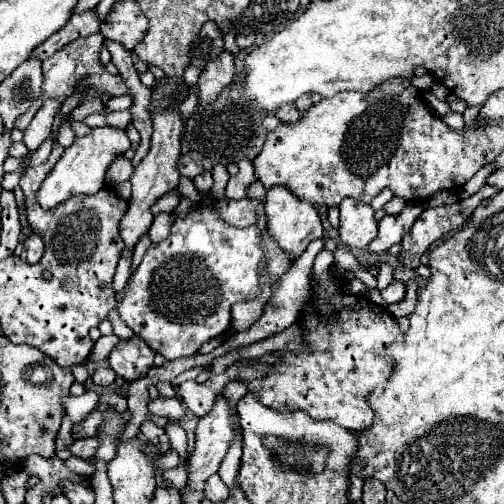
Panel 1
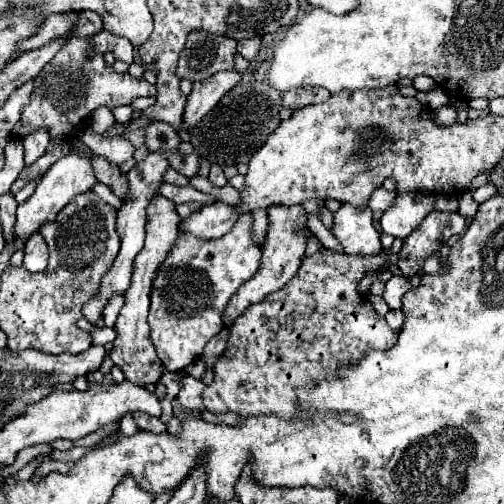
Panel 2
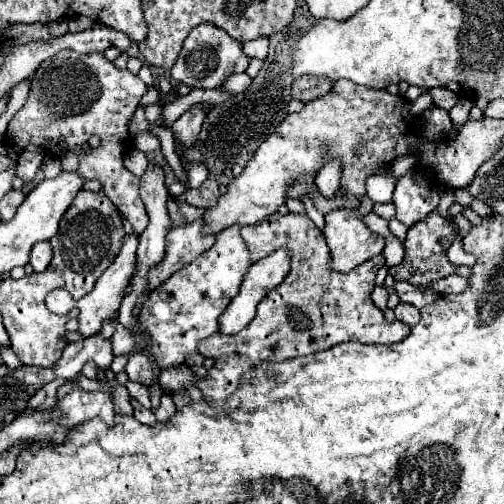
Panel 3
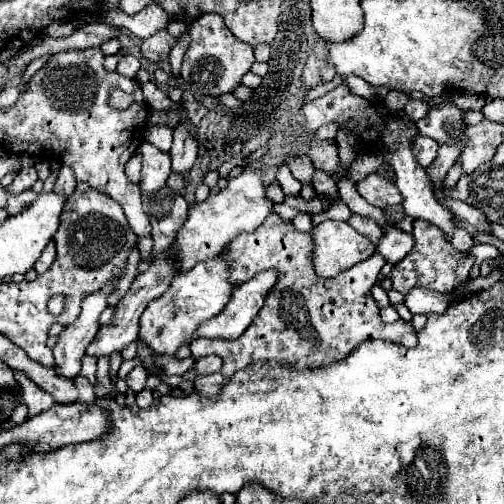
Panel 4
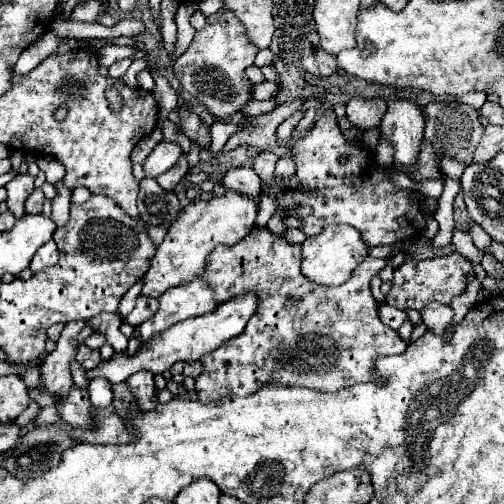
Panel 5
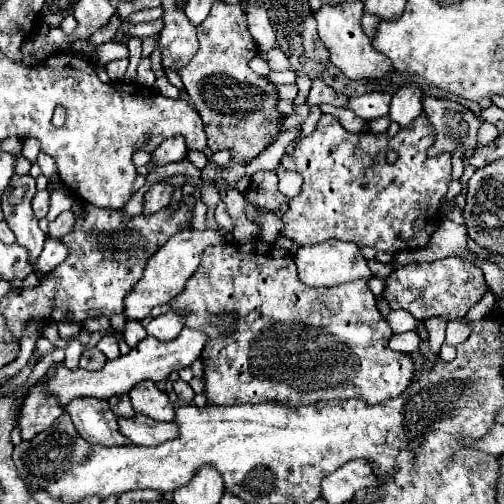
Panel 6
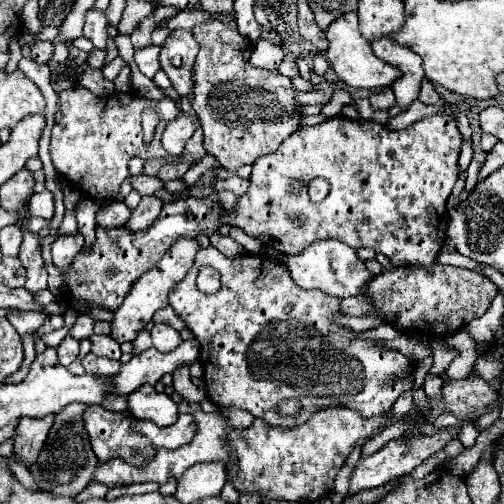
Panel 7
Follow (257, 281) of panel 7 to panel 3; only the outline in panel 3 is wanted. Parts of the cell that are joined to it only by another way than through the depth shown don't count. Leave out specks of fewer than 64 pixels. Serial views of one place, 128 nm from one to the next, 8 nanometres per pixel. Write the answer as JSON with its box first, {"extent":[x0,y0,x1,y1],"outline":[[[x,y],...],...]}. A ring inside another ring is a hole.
{"extent":[196,214,410,400],"outline":[[[272,214],[268,216],[262,224],[254,224],[254,226],[244,226],[240,230],[248,250],[250,250],[250,260],[252,264],[262,260],[264,256],[272,254],[278,248],[286,248],[290,254],[290,272],[284,278],[284,282],[270,290],[266,294],[266,298],[260,302],[254,320],[238,334],[234,336],[224,336],[224,334],[214,334],[208,336],[206,340],[200,342],[198,352],[204,358],[214,358],[216,364],[214,368],[208,370],[208,374],[204,378],[196,378],[196,386],[202,390],[204,400],[226,400],[230,398],[236,388],[240,386],[240,376],[246,372],[246,368],[258,364],[258,362],[282,362],[294,356],[308,356],[314,352],[322,352],[328,350],[332,346],[338,344],[338,338],[350,338],[350,340],[358,340],[364,344],[396,344],[402,338],[408,338],[410,334],[410,326],[394,320],[394,322],[386,322],[384,314],[380,308],[374,306],[370,292],[374,290],[374,278],[376,272],[384,266],[384,256],[378,254],[376,258],[370,258],[366,262],[362,262],[360,266],[352,268],[346,274],[340,272],[332,272],[330,270],[330,250],[326,246],[326,240],[322,236],[322,232],[314,226],[314,222],[306,216],[306,214]]]}

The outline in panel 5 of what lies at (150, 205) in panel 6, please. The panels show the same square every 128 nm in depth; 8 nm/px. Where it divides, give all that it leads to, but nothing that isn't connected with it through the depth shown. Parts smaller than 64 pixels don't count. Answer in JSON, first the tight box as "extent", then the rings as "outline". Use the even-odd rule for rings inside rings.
{"extent":[158,154,188,190],"outline":[[[182,154],[174,168],[170,168],[168,172],[164,172],[164,174],[158,176],[158,184],[164,190],[174,190],[176,184],[186,176],[186,172],[188,172],[188,160],[186,160],[186,154]]]}

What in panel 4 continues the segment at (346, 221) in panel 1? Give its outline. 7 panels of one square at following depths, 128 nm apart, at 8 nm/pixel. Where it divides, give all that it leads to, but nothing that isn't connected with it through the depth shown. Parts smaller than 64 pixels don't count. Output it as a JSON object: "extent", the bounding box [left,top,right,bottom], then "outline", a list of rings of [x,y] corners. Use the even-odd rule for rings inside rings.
{"extent":[310,174,402,278],"outline":[[[370,174],[368,178],[364,178],[362,182],[356,184],[358,186],[358,194],[368,200],[374,206],[388,206],[388,204],[400,204],[402,196],[400,190],[394,188],[394,184],[386,182],[382,176],[378,174]],[[324,220],[312,228],[310,236],[314,240],[312,264],[322,278],[334,278],[376,252],[376,246],[348,222]]]}

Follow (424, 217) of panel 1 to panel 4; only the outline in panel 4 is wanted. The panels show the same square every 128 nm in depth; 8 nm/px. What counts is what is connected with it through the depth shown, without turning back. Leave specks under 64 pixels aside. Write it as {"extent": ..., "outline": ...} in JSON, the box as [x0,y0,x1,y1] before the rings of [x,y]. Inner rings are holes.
{"extent":[392,220,474,294],"outline":[[[414,220],[414,230],[412,230],[414,238],[416,238],[416,246],[414,250],[400,260],[394,270],[392,270],[392,288],[400,294],[410,292],[416,286],[428,288],[428,290],[436,290],[442,294],[450,294],[454,292],[462,282],[468,280],[470,268],[474,264],[474,258],[470,254],[462,254],[456,248],[452,248],[452,244],[448,244],[444,240],[444,234],[438,226],[426,222],[426,220]]]}

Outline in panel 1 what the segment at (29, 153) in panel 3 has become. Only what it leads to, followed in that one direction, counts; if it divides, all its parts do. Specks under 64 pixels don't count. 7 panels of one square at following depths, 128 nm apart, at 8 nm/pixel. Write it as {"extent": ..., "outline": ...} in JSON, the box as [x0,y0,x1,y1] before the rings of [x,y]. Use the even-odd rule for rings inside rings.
{"extent":[22,100,60,152],"outline":[[[46,100],[44,106],[40,108],[40,112],[34,116],[34,120],[30,122],[30,126],[24,130],[24,138],[22,142],[26,144],[26,148],[30,152],[38,150],[38,146],[50,136],[52,130],[52,122],[56,112],[60,110],[60,104],[56,100]]]}

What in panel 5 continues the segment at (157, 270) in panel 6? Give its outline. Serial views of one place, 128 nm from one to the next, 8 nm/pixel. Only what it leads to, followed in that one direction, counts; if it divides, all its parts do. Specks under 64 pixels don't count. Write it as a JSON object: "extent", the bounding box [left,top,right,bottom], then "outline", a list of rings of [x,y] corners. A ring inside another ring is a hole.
{"extent":[142,190,258,298],"outline":[[[228,190],[224,196],[214,198],[210,202],[202,200],[190,202],[180,212],[176,222],[168,228],[164,242],[158,246],[156,256],[152,258],[150,268],[142,278],[144,280],[142,296],[160,298],[168,288],[188,284],[188,280],[192,280],[196,274],[202,274],[206,256],[214,250],[214,246],[218,244],[232,246],[238,240],[242,240],[252,230],[256,214],[258,214],[256,204],[234,190]]]}

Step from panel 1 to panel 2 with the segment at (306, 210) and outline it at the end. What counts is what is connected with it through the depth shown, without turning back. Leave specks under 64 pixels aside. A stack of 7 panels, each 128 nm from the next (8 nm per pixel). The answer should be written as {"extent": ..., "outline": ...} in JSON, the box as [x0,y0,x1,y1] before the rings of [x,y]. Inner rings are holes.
{"extent":[224,206,312,326],"outline":[[[272,206],[268,208],[268,220],[270,220],[270,230],[266,236],[266,242],[262,246],[262,260],[260,260],[260,268],[256,270],[256,276],[252,276],[252,280],[246,280],[238,292],[232,296],[232,300],[228,302],[228,308],[224,310],[224,326],[232,326],[234,320],[254,302],[264,300],[264,296],[268,296],[274,290],[280,290],[300,268],[304,250],[306,250],[306,240],[312,234],[306,228],[306,212],[302,206]]]}

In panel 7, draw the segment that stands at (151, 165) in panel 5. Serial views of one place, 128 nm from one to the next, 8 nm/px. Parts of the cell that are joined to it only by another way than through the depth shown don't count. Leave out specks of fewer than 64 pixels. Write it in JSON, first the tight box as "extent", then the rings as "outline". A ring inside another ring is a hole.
{"extent":[162,100,200,156],"outline":[[[176,100],[176,106],[180,108],[180,116],[176,116],[176,120],[170,120],[164,134],[162,134],[162,146],[168,154],[172,156],[180,156],[184,152],[184,144],[186,140],[196,132],[196,128],[200,126],[192,116],[188,116],[182,106],[180,100]]]}

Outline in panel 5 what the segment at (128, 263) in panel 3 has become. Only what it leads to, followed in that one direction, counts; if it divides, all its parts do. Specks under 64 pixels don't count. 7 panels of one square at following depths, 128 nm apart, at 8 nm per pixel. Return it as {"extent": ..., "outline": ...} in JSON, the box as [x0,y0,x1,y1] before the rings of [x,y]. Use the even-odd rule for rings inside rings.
{"extent":[30,322,86,426],"outline":[[[68,322],[64,326],[64,332],[60,340],[56,342],[56,350],[44,358],[40,372],[40,388],[32,388],[30,396],[40,406],[40,412],[34,420],[36,426],[40,424],[54,424],[60,420],[60,412],[56,404],[68,394],[68,390],[74,386],[70,376],[70,362],[76,358],[78,342],[74,340],[78,332],[86,326],[86,322]]]}

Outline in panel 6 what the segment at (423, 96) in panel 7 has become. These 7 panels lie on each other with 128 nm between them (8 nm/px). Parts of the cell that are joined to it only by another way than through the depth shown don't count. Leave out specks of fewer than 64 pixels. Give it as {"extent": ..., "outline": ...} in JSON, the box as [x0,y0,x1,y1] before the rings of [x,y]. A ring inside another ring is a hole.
{"extent":[422,96,480,152],"outline":[[[432,96],[422,98],[424,112],[436,128],[436,152],[454,152],[456,148],[476,148],[476,132],[480,120],[462,104],[438,100]]]}

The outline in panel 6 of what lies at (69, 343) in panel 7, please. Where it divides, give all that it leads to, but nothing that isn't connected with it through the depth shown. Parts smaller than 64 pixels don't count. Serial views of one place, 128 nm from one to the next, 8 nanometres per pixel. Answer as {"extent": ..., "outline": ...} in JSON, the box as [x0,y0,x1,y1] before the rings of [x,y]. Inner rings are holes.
{"extent":[64,338,82,370],"outline":[[[74,338],[68,346],[66,346],[66,358],[64,358],[64,364],[70,368],[70,370],[76,370],[78,368],[78,360],[80,360],[80,354],[82,354],[82,344]]]}

